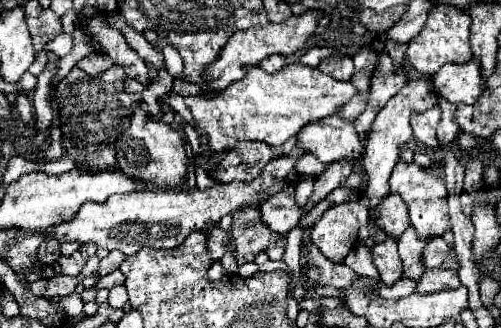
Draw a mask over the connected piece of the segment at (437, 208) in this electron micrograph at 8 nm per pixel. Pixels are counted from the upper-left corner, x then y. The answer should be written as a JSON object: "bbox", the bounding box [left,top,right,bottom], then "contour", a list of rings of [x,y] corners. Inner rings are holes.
{"bbox":[390,160,450,238],"contour":[[[398,160],[390,176],[390,194],[396,194],[406,202],[412,228],[418,232],[420,238],[440,236],[444,230],[450,228],[450,216],[448,216],[448,204],[446,204],[446,196],[448,196],[446,182],[438,174],[424,170],[414,162],[406,164],[404,160]]]}

